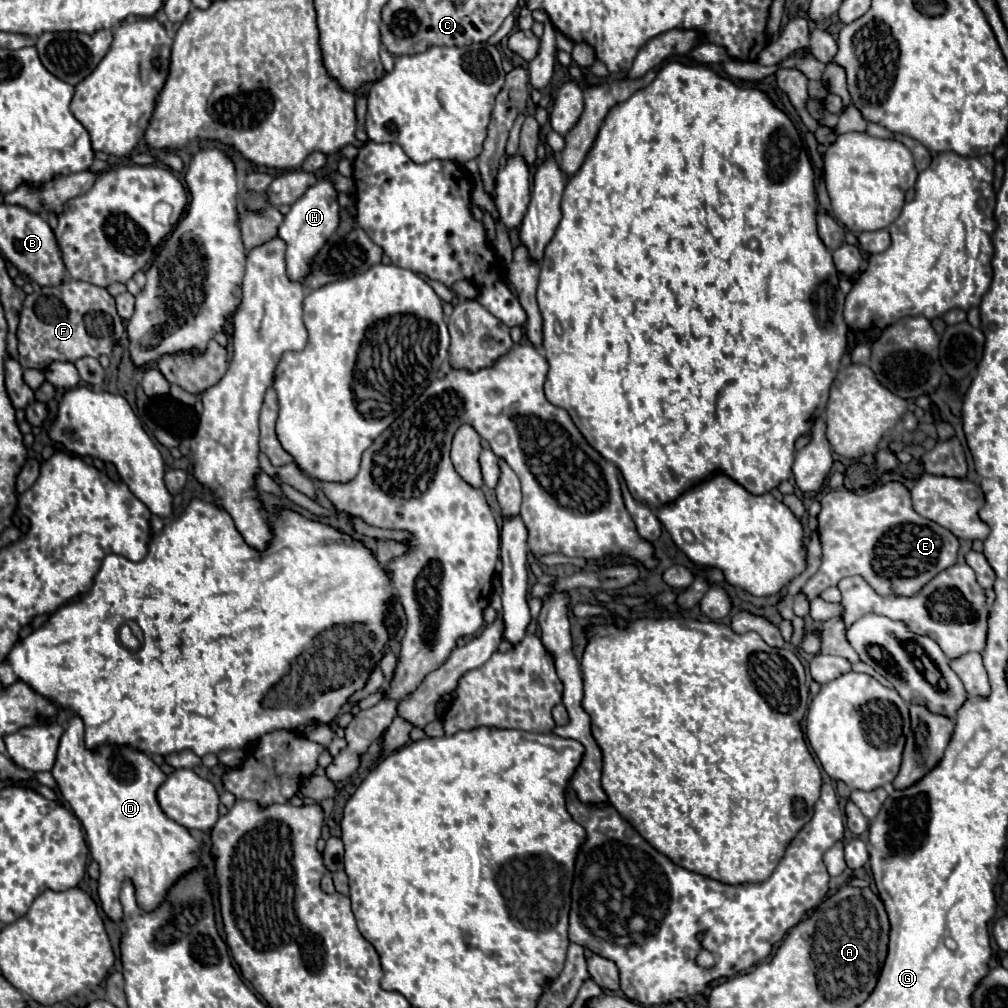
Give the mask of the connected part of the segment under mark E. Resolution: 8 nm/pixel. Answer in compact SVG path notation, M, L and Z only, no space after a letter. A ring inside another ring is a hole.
M888 482L862 496L846 488L830 490L820 498L820 504L822 508L818 514L818 536L822 544L822 564L800 590L808 600L814 600L830 586L836 586L844 576L856 574L864 576L864 580L868 580L868 584L882 596L914 596L928 580L956 564L958 538L940 524L916 514L910 502L910 492L900 482Z

